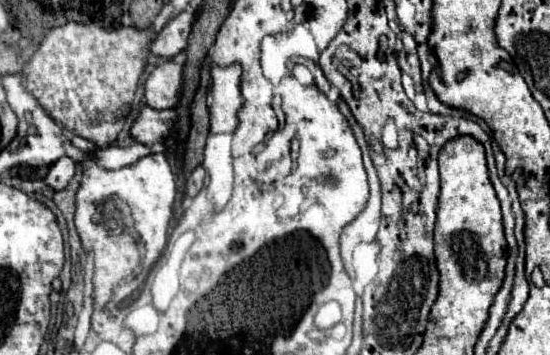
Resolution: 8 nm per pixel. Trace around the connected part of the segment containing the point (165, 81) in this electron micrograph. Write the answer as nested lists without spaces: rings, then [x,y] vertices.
[[[173,60],[159,64],[145,82],[147,104],[155,110],[173,108],[179,102],[181,90],[183,90],[183,64]]]

